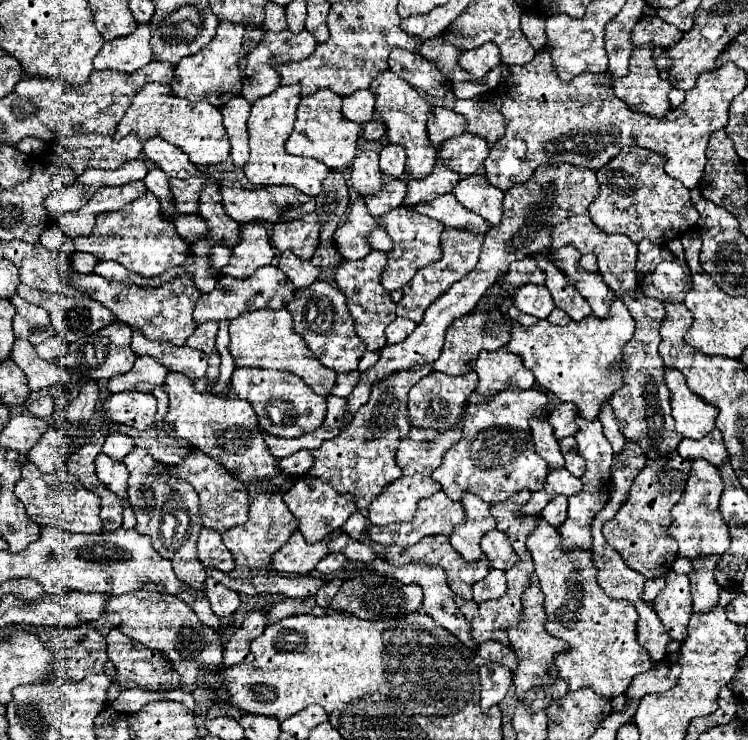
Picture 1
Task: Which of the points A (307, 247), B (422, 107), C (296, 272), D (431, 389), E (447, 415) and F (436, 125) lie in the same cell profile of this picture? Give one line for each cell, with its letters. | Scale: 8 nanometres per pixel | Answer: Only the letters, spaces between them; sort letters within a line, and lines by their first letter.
A
B
C
D E
F

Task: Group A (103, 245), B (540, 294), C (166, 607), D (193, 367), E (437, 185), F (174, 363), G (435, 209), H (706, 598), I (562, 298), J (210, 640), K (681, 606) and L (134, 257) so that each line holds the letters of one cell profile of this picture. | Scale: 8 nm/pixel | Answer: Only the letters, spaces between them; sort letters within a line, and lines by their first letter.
A L
B
C J
D F
E
G
H
I
K

